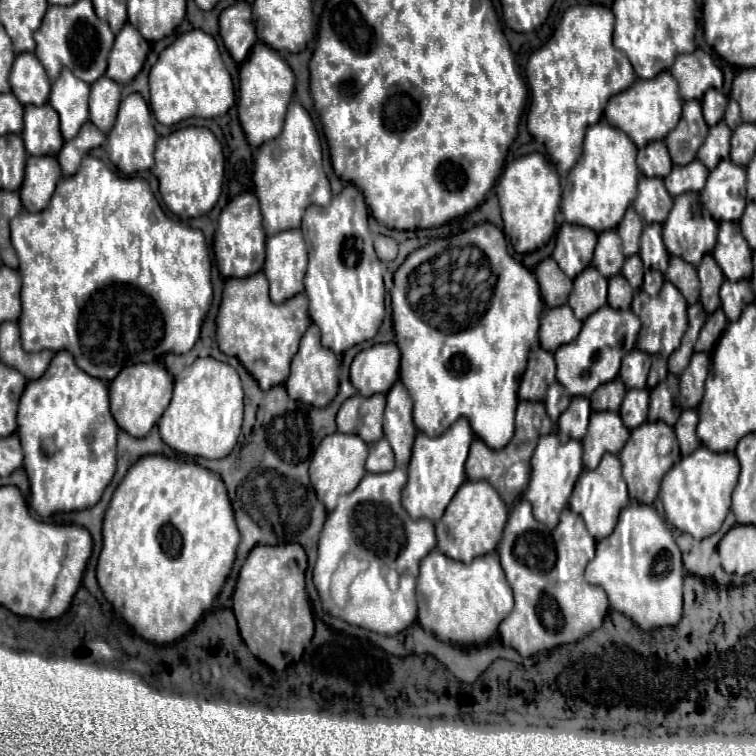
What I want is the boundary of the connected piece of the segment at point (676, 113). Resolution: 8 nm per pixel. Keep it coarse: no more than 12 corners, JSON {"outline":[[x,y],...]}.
{"outline":[[671,72],[615,94],[605,120],[637,148],[663,140],[683,100]]}

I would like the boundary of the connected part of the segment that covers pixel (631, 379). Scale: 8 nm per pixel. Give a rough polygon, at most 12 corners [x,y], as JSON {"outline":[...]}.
{"outline":[[637,348],[623,356],[619,378],[627,388],[647,388],[651,356]]}

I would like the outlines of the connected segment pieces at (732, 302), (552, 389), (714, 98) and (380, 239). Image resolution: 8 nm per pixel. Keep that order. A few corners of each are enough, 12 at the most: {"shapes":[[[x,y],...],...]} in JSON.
{"shapes":[[[749,280],[721,286],[721,308],[729,322],[753,302]],[[559,382],[549,386],[545,408],[553,424],[571,396]],[[715,88],[703,98],[703,118],[715,126],[723,118],[727,96]],[[375,236],[375,252],[383,262],[397,256],[397,242]]]}

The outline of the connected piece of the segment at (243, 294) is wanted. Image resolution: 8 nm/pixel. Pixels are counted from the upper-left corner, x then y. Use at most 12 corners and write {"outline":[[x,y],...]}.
{"outline":[[263,272],[229,278],[217,344],[261,390],[283,384],[307,296],[275,304]]}

